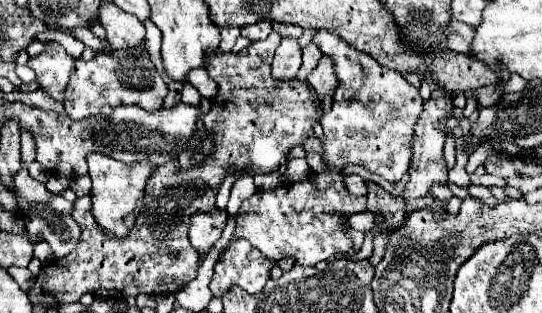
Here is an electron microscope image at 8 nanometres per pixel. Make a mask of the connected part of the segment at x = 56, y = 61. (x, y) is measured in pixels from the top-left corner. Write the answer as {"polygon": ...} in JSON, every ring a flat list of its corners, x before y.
{"polygon":[[46,42,44,50,28,60,28,66,36,72,38,88,48,92,58,102,64,102,64,90,72,64,74,58,66,54,66,50,60,50,60,44,56,42]]}

